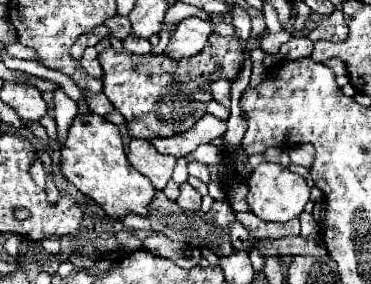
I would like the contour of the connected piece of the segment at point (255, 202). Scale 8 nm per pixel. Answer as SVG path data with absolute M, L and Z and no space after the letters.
M260 163L252 175L248 177L248 205L252 207L252 213L260 217L262 221L280 221L286 223L290 219L296 219L302 211L304 205L310 199L310 187L304 181L304 177L292 173L290 169L278 165L278 163Z

